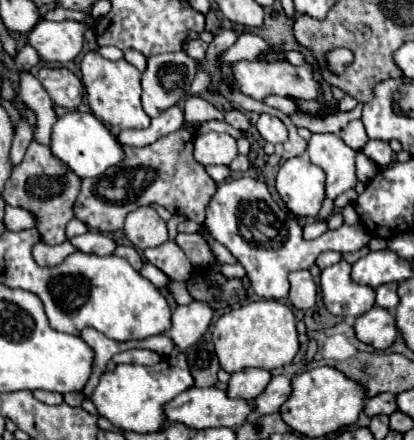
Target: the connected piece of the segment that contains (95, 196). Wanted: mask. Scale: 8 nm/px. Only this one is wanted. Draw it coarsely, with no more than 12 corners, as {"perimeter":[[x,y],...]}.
{"perimeter":[[194,126],[82,180],[90,230],[122,230],[158,204],[202,224],[216,182],[194,160]]}

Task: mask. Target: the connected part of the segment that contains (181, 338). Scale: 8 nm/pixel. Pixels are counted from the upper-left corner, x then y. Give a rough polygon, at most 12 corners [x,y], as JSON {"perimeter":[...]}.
{"perimeter":[[202,302],[178,306],[166,336],[180,350],[208,330],[212,308]]}

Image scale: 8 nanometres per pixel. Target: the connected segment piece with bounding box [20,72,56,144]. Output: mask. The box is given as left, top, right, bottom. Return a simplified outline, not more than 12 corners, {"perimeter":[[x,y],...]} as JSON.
{"perimeter":[[30,72],[20,74],[20,96],[36,114],[34,140],[50,144],[54,104]]}

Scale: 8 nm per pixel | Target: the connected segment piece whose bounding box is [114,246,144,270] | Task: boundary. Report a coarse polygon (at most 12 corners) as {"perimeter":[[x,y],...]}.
{"perimeter":[[118,246],[114,254],[126,258],[134,270],[144,264],[132,246]]}

